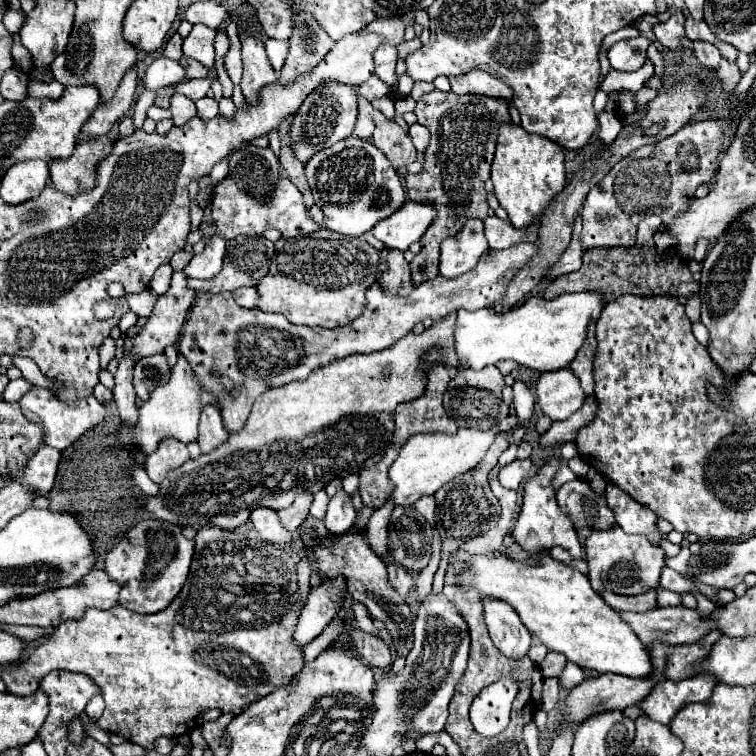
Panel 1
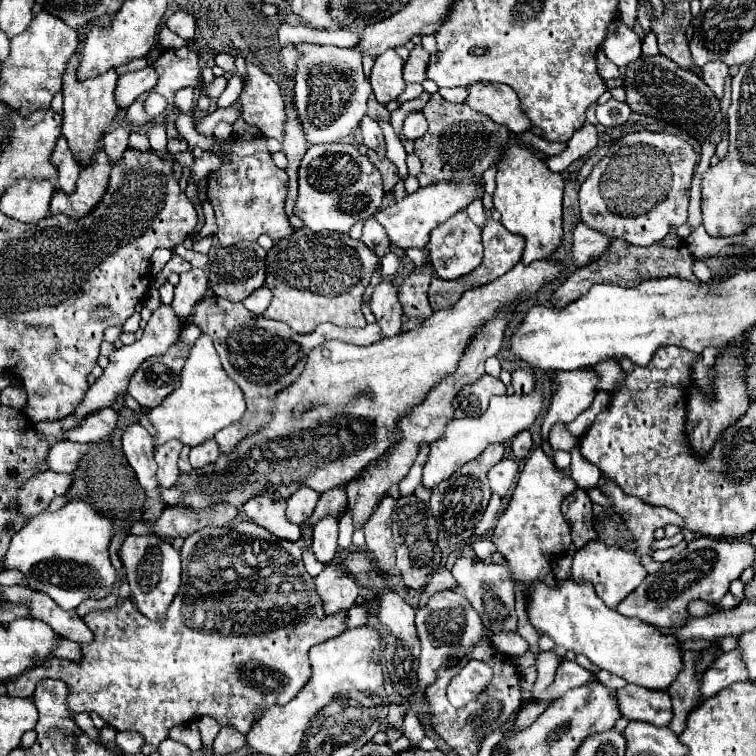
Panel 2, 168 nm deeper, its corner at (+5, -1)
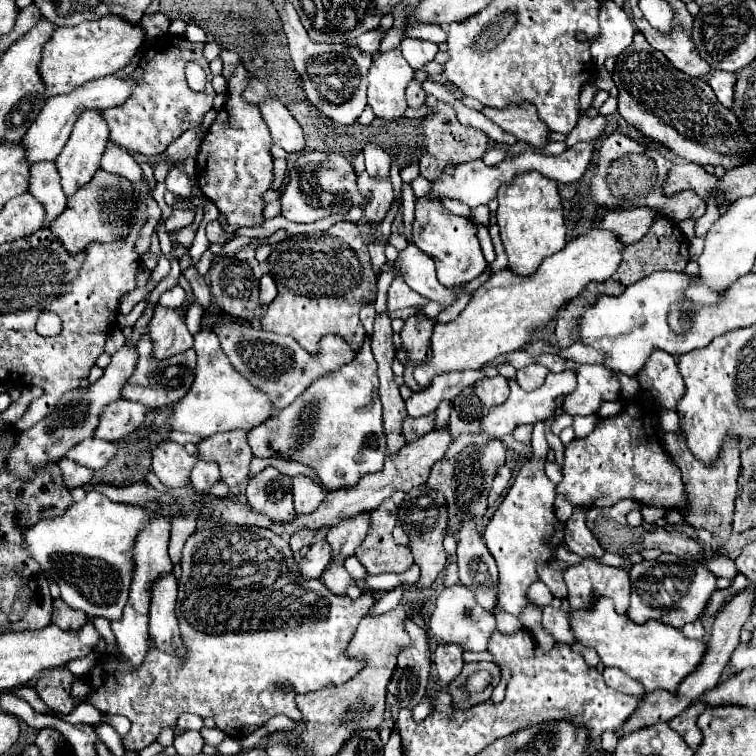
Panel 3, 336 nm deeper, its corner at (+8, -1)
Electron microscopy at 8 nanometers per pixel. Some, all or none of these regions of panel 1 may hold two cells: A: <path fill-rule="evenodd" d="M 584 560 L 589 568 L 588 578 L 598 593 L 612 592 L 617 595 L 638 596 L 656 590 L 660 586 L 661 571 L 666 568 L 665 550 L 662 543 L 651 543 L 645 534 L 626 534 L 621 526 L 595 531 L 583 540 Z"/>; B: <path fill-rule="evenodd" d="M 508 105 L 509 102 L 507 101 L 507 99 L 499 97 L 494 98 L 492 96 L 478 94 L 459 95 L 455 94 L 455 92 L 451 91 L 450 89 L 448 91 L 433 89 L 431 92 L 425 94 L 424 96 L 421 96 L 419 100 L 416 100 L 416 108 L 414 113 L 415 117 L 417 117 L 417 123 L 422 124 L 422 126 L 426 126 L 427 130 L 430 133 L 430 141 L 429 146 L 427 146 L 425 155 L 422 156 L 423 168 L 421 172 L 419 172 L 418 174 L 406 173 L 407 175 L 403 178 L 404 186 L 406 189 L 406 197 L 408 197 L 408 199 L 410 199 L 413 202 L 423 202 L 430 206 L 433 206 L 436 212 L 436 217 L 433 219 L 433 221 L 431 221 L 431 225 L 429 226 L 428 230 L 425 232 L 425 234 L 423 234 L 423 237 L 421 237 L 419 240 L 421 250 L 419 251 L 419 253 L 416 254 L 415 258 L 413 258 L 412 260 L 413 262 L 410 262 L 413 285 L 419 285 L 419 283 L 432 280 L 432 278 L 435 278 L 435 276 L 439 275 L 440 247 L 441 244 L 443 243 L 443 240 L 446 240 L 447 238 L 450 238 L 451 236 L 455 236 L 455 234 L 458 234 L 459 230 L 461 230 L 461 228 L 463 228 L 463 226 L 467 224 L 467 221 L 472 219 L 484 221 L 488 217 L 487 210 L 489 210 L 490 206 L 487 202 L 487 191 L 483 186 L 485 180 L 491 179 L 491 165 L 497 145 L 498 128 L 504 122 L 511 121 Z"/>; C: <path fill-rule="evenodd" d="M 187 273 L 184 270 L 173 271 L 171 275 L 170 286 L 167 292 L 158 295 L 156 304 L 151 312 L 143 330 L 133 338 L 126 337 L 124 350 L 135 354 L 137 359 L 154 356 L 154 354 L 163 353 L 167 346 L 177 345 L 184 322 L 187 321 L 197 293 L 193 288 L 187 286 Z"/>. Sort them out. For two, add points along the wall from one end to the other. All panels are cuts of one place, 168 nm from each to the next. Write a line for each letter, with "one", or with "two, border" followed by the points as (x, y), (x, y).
A: one
B: one
C: one

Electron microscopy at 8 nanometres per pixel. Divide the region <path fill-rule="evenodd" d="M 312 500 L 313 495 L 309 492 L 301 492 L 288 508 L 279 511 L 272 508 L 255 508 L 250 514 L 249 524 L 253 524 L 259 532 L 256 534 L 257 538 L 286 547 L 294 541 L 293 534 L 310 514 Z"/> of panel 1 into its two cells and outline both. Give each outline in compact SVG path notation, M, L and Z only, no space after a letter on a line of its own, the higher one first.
M301 492L297 494L297 497L288 508L276 511L279 522L284 526L284 529L291 533L298 531L299 526L302 525L305 518L310 514L312 500L313 495L309 492Z
M258 507L253 509L249 524L250 526L253 524L255 530L259 532L256 534L257 538L270 542L270 544L286 547L294 541L294 533L284 529L284 526L279 522L276 511L272 508Z

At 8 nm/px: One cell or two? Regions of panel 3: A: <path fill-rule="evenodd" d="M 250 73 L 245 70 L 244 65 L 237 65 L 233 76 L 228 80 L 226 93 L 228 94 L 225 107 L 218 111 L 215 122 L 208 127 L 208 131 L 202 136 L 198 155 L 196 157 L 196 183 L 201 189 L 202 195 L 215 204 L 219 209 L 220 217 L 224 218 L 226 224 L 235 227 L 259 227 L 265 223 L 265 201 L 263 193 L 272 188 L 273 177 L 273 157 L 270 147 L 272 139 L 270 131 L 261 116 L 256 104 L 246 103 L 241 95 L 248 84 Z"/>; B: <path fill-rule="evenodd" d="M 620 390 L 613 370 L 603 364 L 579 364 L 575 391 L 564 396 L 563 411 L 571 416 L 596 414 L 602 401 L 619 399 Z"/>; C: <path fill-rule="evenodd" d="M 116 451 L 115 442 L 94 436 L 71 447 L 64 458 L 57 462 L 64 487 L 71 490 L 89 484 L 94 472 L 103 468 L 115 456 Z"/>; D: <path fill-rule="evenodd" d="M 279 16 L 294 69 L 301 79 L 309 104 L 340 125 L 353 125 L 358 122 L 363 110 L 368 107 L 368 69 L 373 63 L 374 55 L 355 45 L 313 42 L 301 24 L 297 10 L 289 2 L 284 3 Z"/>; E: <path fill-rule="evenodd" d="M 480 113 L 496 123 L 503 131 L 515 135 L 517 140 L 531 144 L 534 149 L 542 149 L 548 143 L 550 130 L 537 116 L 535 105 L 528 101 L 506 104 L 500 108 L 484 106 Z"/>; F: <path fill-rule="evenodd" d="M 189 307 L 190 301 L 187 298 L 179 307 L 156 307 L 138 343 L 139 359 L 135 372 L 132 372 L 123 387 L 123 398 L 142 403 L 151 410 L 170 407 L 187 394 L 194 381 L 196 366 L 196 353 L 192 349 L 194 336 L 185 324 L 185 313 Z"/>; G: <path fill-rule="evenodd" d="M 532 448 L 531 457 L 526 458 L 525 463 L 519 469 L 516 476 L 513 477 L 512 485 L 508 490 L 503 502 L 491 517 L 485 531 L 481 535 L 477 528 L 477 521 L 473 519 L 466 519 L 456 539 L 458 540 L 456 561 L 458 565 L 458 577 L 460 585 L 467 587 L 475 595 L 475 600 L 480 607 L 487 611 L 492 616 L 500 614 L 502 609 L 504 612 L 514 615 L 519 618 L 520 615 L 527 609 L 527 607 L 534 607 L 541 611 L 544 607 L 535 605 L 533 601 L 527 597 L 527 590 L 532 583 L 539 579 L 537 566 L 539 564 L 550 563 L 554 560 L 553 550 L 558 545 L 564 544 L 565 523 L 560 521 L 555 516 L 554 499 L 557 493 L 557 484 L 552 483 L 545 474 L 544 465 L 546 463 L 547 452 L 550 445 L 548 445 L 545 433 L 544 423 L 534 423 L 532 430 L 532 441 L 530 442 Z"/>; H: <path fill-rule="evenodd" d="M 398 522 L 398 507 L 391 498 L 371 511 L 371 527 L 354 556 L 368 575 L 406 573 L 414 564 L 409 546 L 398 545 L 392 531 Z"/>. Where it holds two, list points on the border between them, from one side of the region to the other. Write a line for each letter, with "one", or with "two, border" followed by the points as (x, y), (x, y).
A: one
B: one
C: two, border (63, 458), (69, 458), (94, 471)
D: one
E: one
F: two, border (149, 325), (151, 353), (156, 358), (164, 358), (175, 352), (191, 348)
G: two, border (482, 535), (482, 540), (497, 566), (498, 586), (496, 599), (497, 606), (500, 609)
H: one

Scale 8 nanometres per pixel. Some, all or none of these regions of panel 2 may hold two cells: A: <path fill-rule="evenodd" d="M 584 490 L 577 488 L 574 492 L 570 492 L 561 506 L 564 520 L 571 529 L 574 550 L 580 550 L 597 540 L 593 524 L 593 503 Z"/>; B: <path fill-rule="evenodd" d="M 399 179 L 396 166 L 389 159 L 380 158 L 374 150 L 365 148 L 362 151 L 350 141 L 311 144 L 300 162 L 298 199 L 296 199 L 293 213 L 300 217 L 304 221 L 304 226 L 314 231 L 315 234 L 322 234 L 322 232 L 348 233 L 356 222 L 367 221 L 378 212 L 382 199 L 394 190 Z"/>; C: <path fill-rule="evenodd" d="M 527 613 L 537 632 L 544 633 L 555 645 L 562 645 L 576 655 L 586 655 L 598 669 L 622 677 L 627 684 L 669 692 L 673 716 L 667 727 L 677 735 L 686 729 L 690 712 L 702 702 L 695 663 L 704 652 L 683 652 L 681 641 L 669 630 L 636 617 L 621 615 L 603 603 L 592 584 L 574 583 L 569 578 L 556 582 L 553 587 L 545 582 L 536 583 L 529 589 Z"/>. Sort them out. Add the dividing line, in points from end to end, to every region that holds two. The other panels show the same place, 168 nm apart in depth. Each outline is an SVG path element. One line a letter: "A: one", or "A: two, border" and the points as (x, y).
A: one
B: two, border (363, 150), (368, 161), (381, 176), (383, 192), (385, 194)
C: two, border (683, 652), (682, 669), (669, 684), (667, 690)

